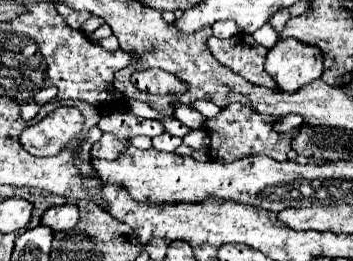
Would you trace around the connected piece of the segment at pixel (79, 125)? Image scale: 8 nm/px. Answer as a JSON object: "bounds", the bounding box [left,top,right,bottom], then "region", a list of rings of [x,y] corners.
{"bounds":[21,106,85,156],"region":[[[59,106],[41,122],[31,124],[21,132],[21,144],[35,156],[55,156],[73,138],[81,136],[85,118],[73,106]]]}

